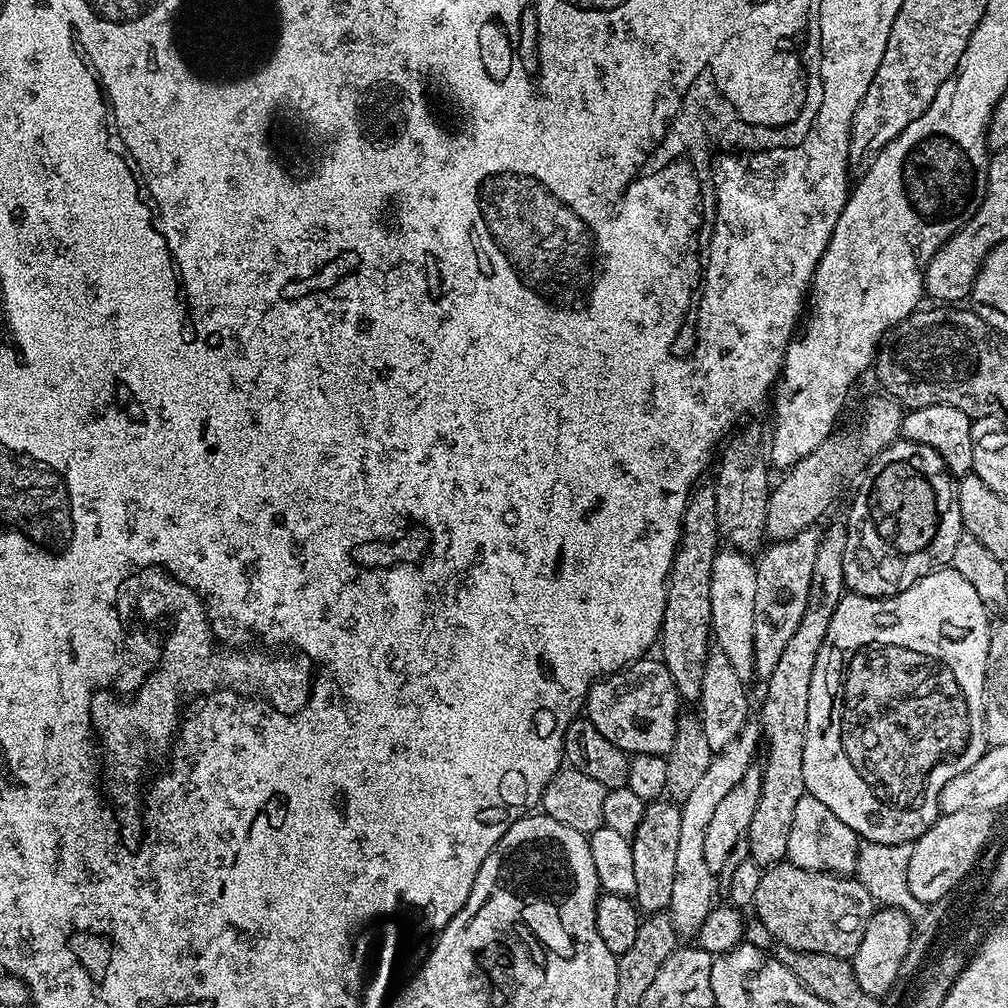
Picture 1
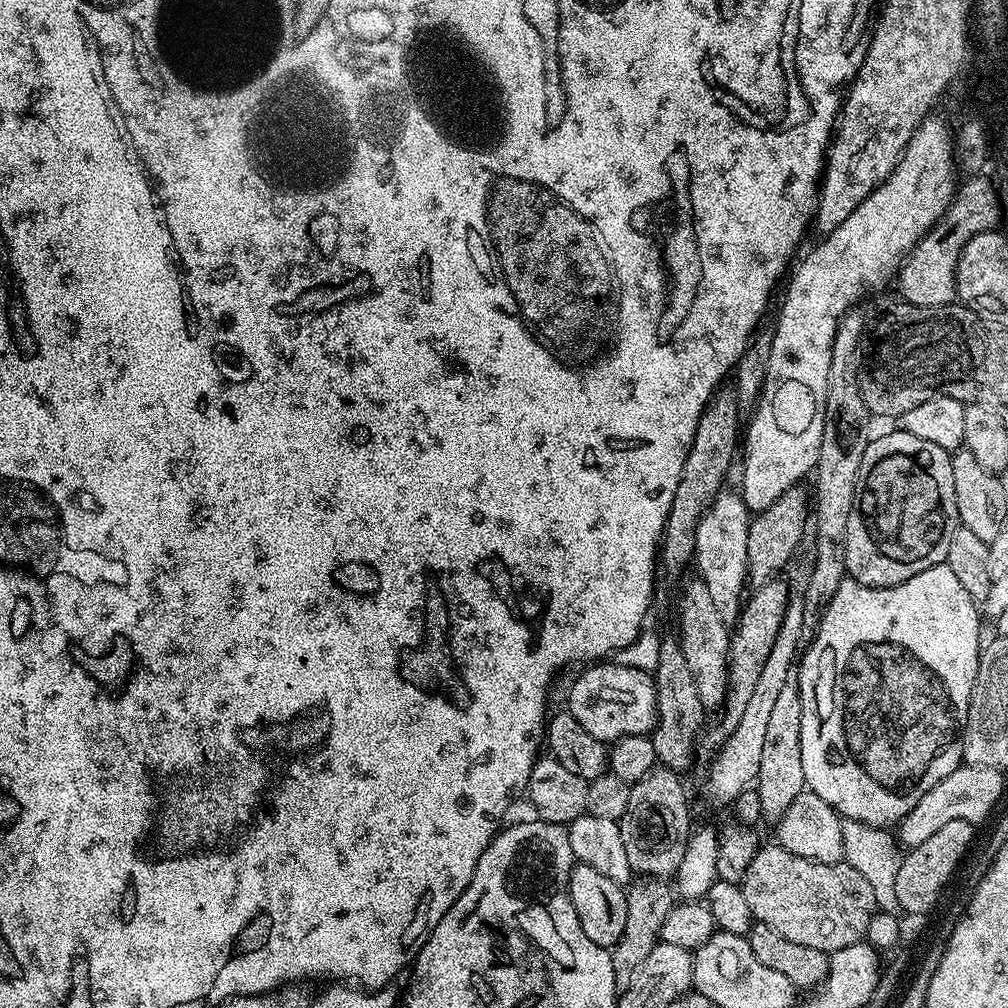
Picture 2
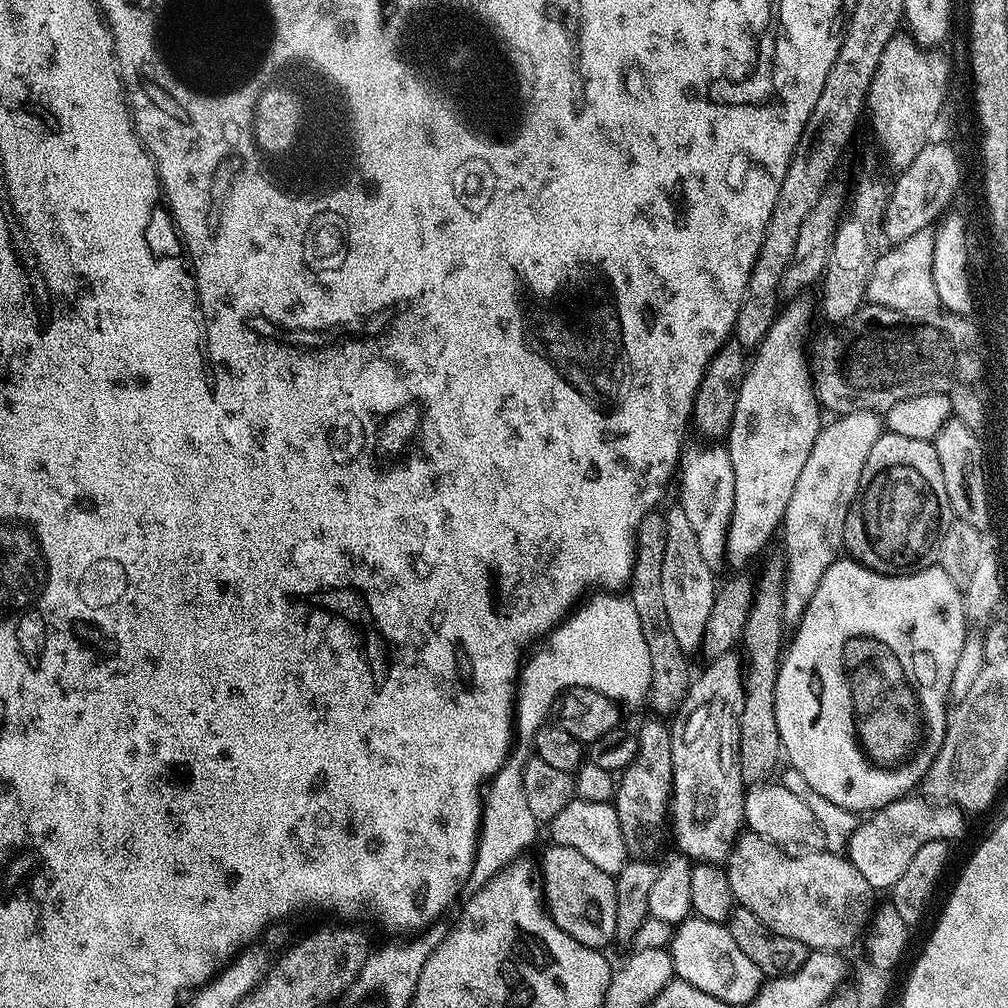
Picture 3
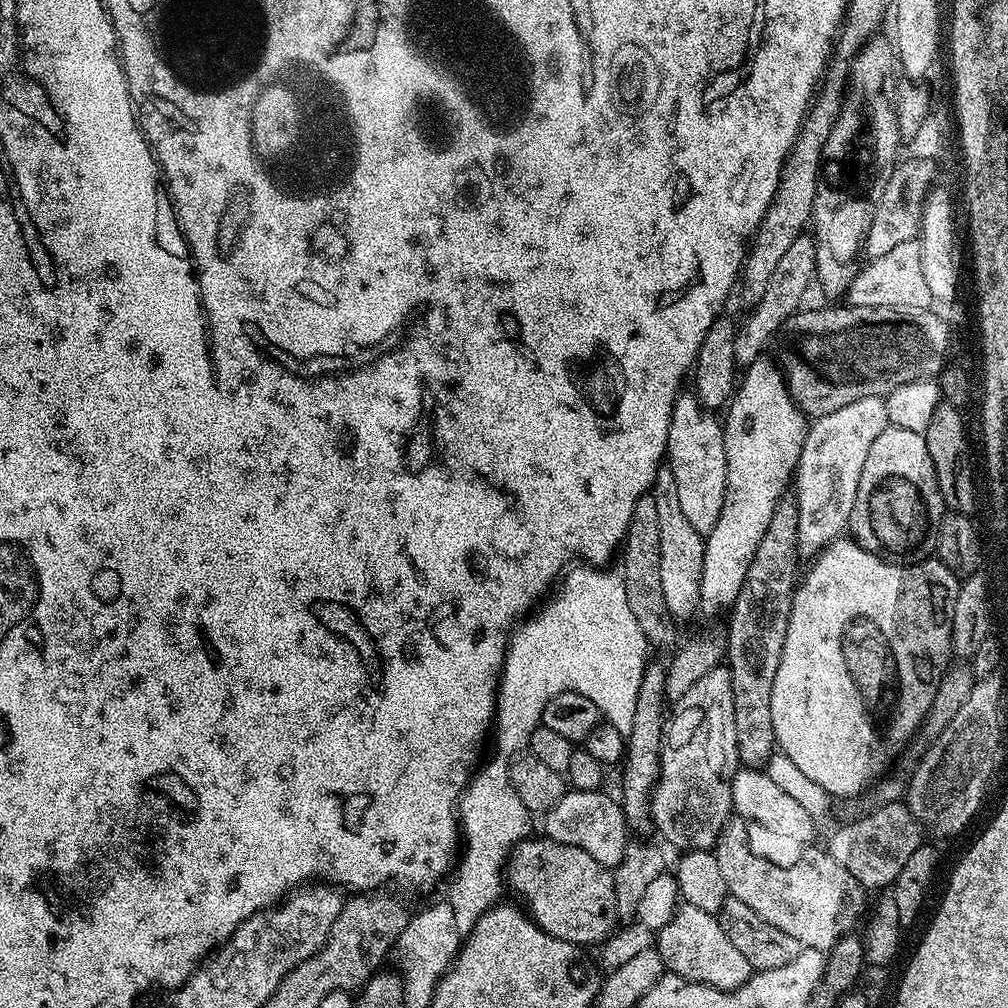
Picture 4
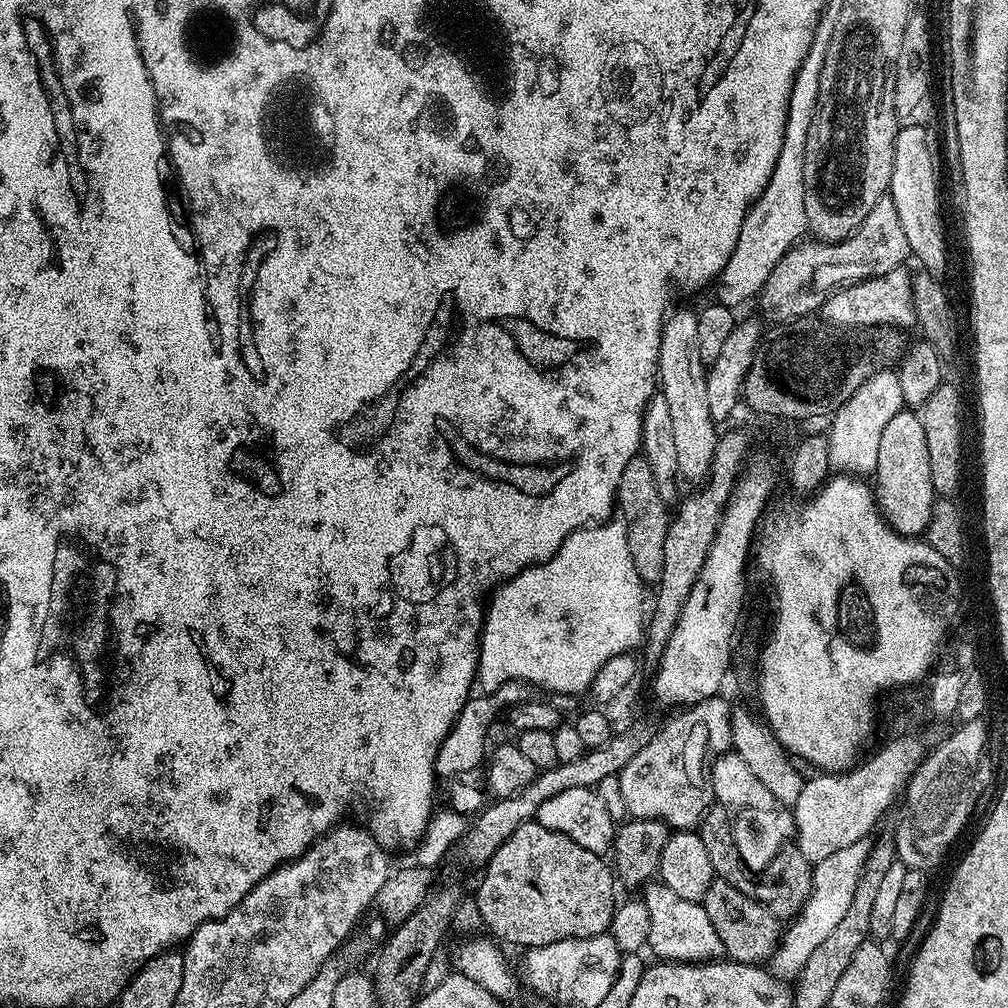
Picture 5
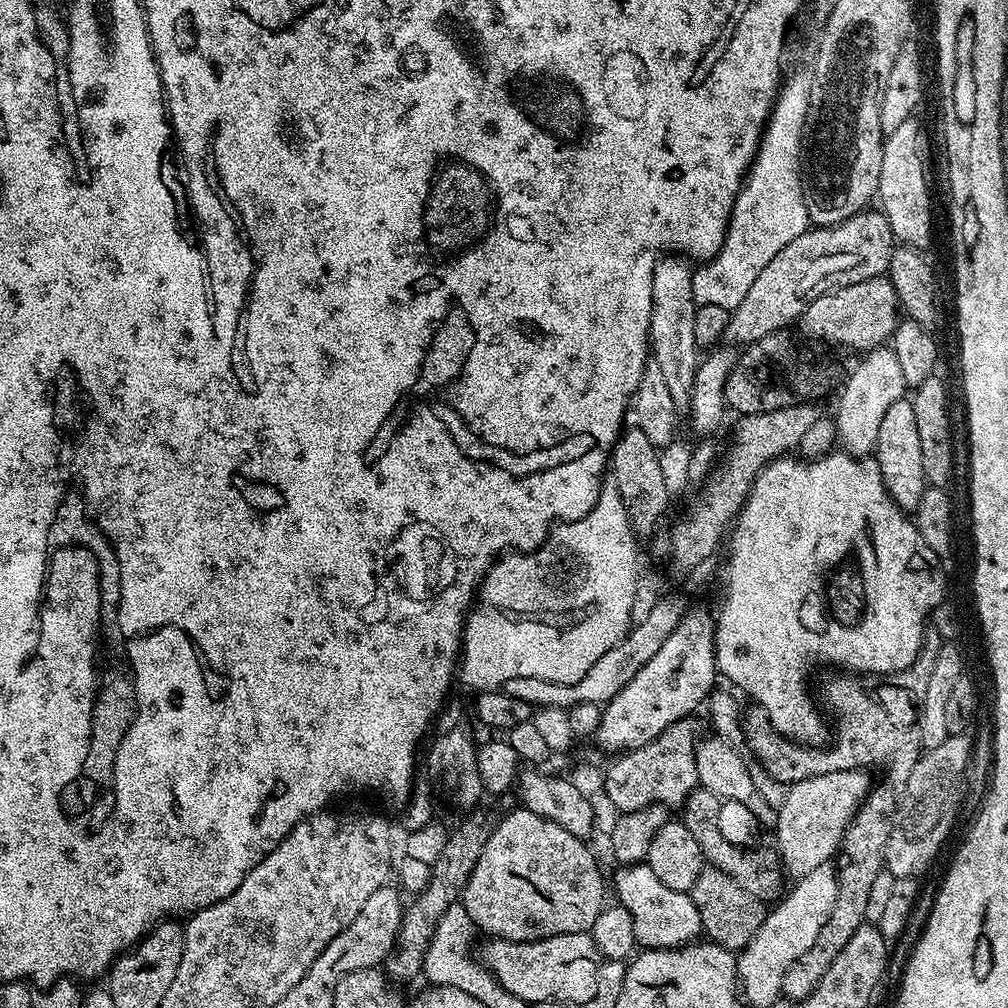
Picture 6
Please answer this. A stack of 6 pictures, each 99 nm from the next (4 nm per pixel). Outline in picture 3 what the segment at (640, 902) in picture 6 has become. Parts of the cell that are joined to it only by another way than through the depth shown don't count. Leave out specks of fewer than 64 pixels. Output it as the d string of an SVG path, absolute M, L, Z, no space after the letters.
M693 915L682 921L675 929L670 945L672 969L679 979L690 986L702 990L702 994L710 994L710 998L718 998L729 1006L746 1006L761 992L766 977L763 972L738 950L738 942L730 934L730 930L722 924L715 924Z

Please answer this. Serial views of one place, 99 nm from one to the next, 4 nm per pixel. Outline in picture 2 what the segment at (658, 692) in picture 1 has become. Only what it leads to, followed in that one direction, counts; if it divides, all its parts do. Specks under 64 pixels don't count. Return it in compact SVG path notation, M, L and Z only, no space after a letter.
M590 666L586 672L582 673L576 681L568 688L568 704L566 704L566 710L571 716L576 719L578 726L582 726L582 730L586 730L586 734L594 734L594 738L605 742L615 742L623 738L624 736L646 736L649 735L656 727L656 681L649 673L638 672L635 668L625 668L623 666L615 666L616 668L592 668L596 666Z

